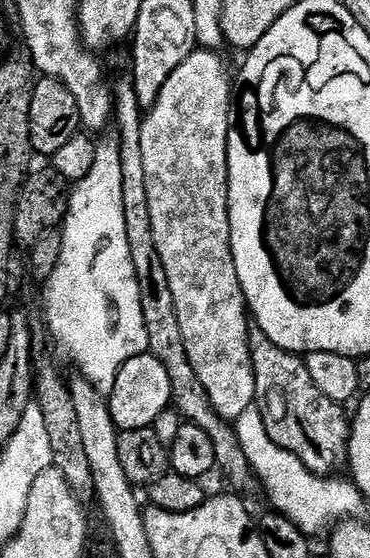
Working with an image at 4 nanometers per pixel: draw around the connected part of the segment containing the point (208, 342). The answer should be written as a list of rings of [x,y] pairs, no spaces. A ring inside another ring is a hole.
[[[196,50],[169,74],[169,82],[161,86],[161,94],[157,94],[155,105],[144,115],[141,126],[141,158],[145,161],[145,190],[149,190],[149,218],[153,218],[153,242],[157,242],[157,254],[161,254],[161,263],[165,266],[165,275],[169,278],[169,291],[173,294],[173,302],[177,306],[177,322],[181,322],[181,338],[185,338],[185,354],[189,354],[189,362],[193,362],[193,370],[197,378],[201,378],[201,386],[205,386],[205,394],[209,394],[209,402],[213,402],[213,410],[221,414],[221,418],[237,421],[245,410],[256,403],[255,375],[251,361],[251,337],[249,335],[249,309],[243,297],[243,287],[237,278],[237,266],[233,262],[231,249],[231,219],[227,205],[227,143],[229,142],[229,122],[231,121],[231,93],[233,91],[233,72],[227,69],[225,61],[215,50]]]

